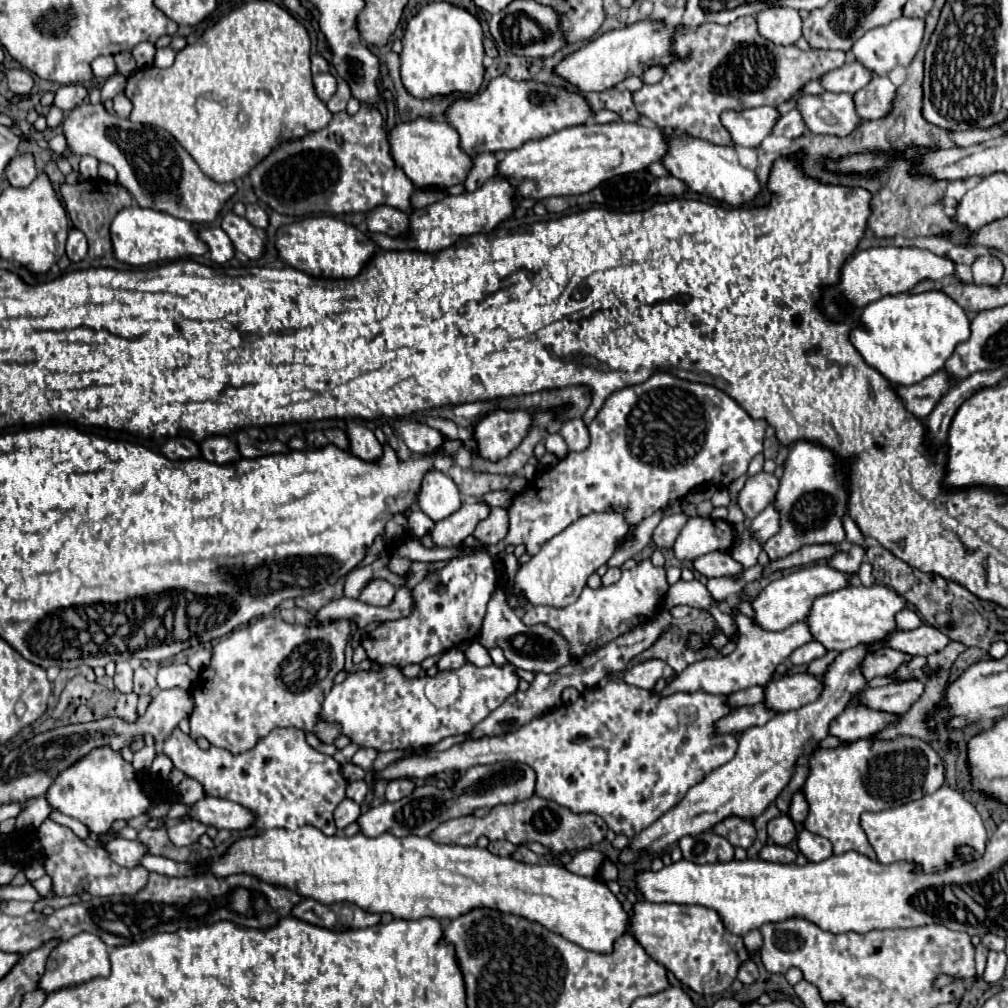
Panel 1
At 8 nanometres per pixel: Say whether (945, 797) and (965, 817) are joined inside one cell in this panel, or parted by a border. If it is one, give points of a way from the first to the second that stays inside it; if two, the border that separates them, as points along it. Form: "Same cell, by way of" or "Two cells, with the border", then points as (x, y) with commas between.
Same cell, by way of (958, 805)

